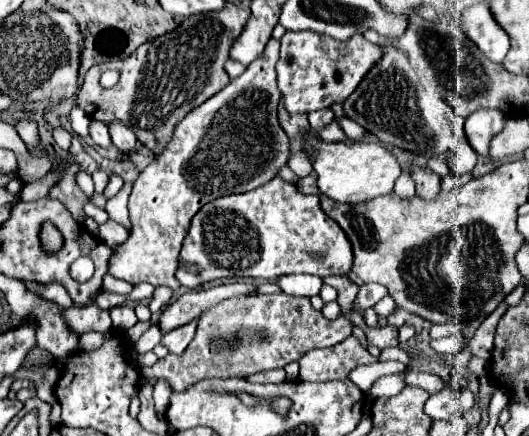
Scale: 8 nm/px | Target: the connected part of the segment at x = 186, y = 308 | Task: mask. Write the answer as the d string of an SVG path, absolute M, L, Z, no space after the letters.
M224 283L218 287L210 287L208 291L188 291L162 311L158 325L164 333L168 333L176 327L190 323L192 319L198 319L206 309L224 299L252 293L256 293L256 285L250 283Z

